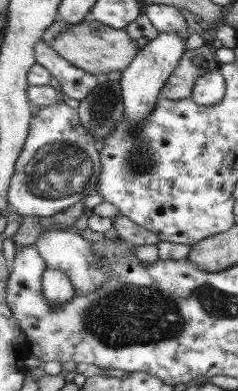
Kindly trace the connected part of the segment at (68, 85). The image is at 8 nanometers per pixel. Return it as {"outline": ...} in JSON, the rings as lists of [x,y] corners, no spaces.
{"outline":[[[41,40],[35,45],[35,62],[50,73],[53,84],[72,104],[86,98],[98,85],[97,76],[72,66]]]}

